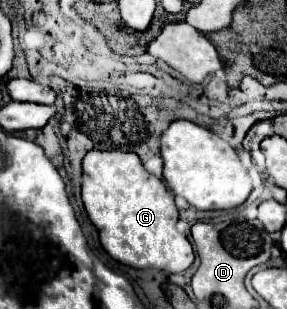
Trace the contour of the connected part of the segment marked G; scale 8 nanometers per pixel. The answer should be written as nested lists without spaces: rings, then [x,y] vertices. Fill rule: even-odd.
[[[88,151],[84,157],[82,201],[86,213],[100,233],[104,251],[134,269],[160,269],[182,273],[194,263],[190,241],[176,229],[178,209],[174,197],[152,173],[148,173],[136,153]]]

